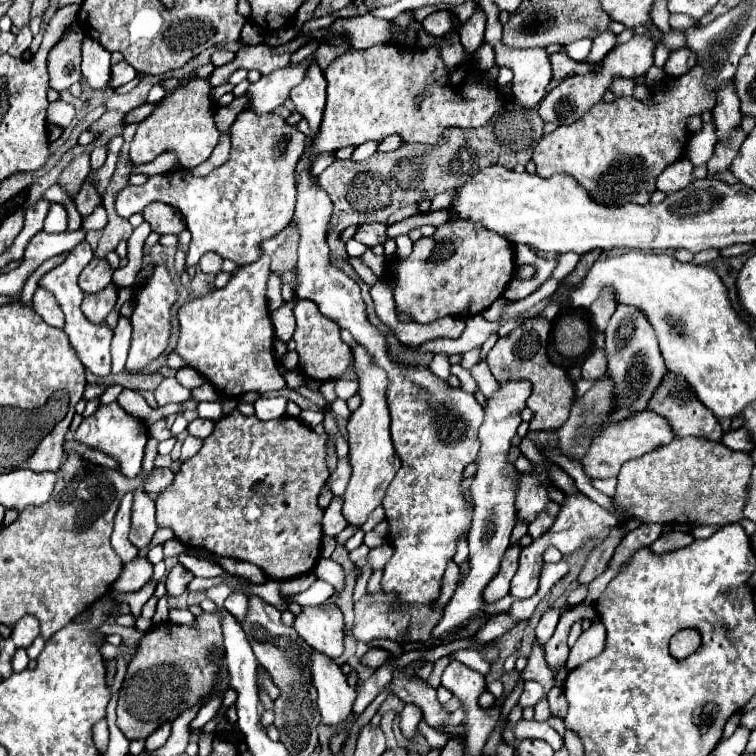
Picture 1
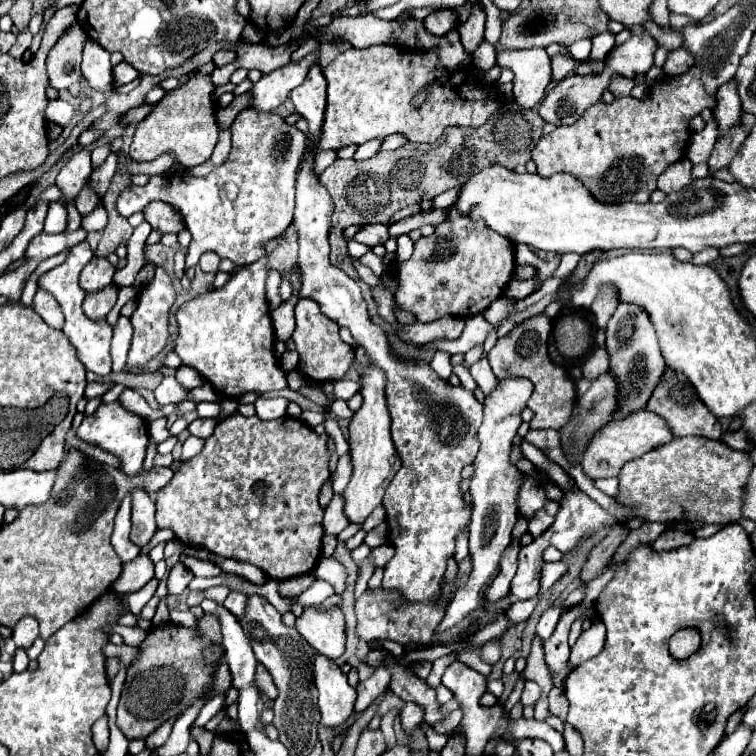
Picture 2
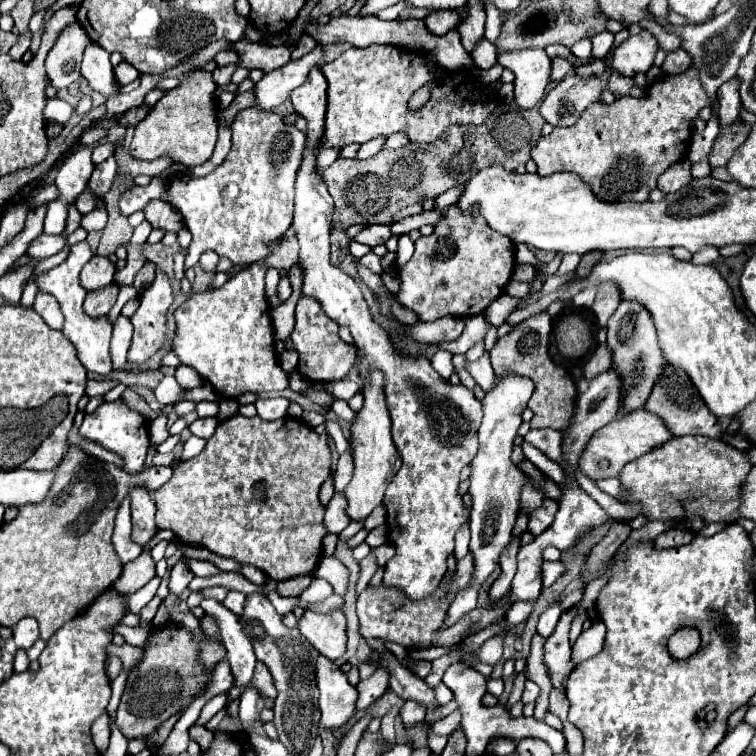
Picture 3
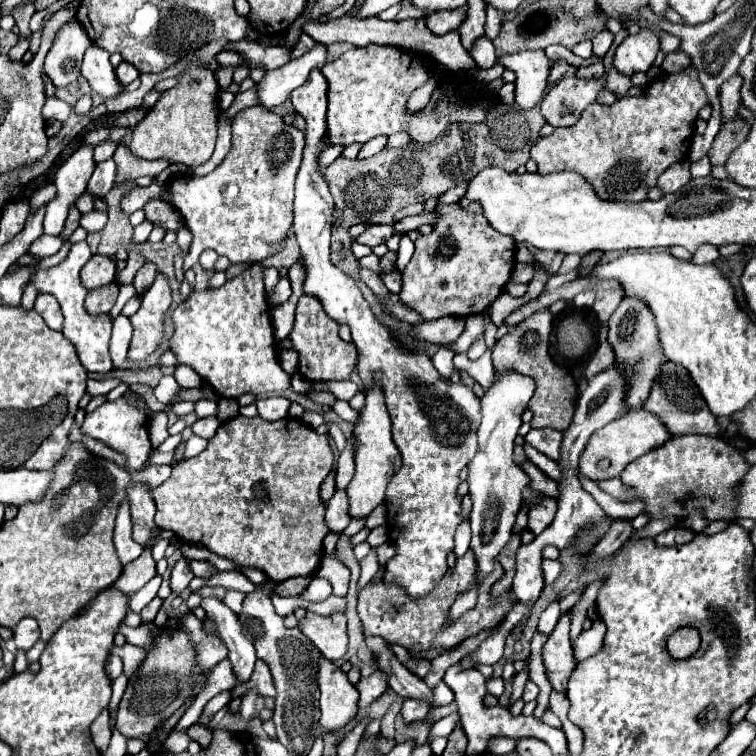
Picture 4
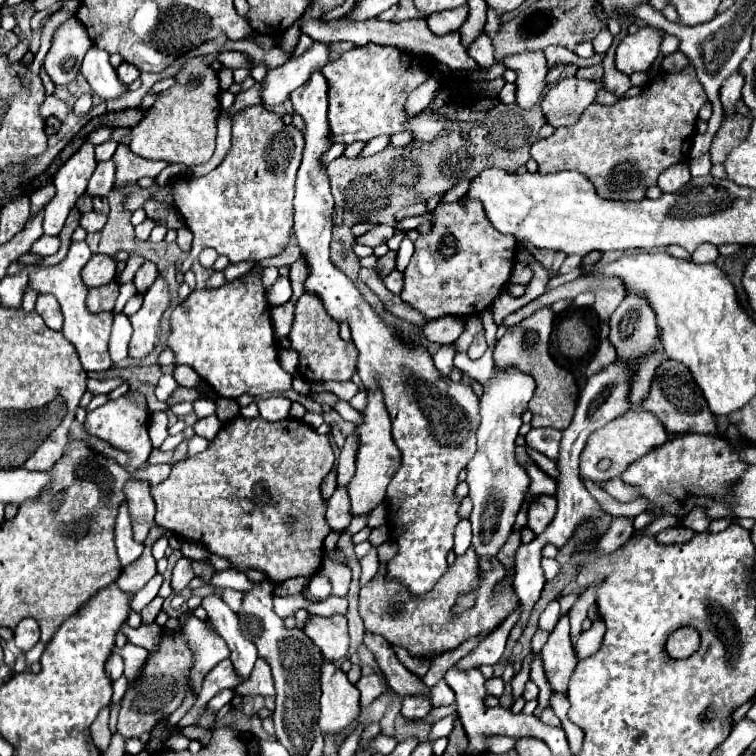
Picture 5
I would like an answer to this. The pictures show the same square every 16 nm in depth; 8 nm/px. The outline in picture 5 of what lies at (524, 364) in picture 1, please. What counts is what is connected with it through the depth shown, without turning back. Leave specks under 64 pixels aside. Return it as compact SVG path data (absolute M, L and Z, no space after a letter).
M544 306L538 312L534 312L532 316L528 316L526 320L522 320L520 324L508 328L508 332L498 340L498 344L494 348L494 364L498 368L512 364L512 366L520 368L522 372L528 372L534 376L536 392L534 392L530 406L528 406L532 416L534 416L532 418L534 428L550 426L556 430L564 430L564 428L568 428L568 424L574 416L574 408L576 408L580 388L578 388L576 378L568 370L556 366L556 362L550 356L548 340L552 334L552 322L554 322L552 306Z

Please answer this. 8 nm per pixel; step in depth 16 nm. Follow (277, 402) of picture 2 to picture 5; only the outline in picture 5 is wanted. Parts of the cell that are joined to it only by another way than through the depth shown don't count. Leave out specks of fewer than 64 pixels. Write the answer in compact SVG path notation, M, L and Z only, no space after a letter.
M270 396L270 398L260 398L258 400L260 418L264 418L268 422L286 420L290 416L290 406L292 406L292 402L284 396Z

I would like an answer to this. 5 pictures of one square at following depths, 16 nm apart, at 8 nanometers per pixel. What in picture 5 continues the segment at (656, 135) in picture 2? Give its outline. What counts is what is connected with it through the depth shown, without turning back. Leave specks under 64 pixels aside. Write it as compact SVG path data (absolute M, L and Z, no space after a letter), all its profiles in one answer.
M686 66L680 72L660 72L656 74L650 84L634 98L624 98L612 106L590 104L580 120L574 126L558 128L550 138L538 140L532 146L532 158L538 162L540 174L552 174L562 170L576 170L596 182L596 190L604 198L644 198L646 188L654 186L658 176L668 168L674 166L688 156L688 148L696 134L696 120L698 110L706 102L706 94L698 76L692 66Z

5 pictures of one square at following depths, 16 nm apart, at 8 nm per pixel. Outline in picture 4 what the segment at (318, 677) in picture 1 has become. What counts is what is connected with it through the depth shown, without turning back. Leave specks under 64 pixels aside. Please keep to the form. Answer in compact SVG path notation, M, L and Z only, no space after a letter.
M320 658L318 666L320 684L320 728L324 732L340 732L358 716L358 690L346 678L346 674L330 660Z

